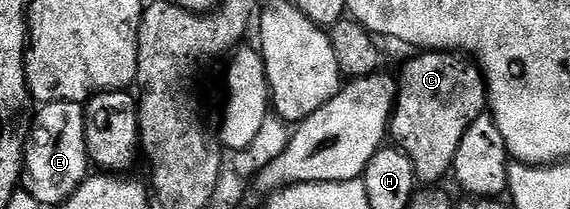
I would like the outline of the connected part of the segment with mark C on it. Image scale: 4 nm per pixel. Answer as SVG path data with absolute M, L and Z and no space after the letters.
M420 52L417 58L412 58L400 70L398 74L398 85L395 90L396 106L392 110L392 120L390 123L390 134L394 139L395 145L399 150L407 156L410 164L414 164L414 172L417 179L424 184L440 184L444 177L452 174L452 165L454 164L454 156L458 156L458 144L462 144L462 136L466 136L466 128L470 128L470 124L474 124L474 120L478 120L480 114L485 113L488 105L488 83L484 80L484 74L479 66L472 61L471 58L459 52Z

